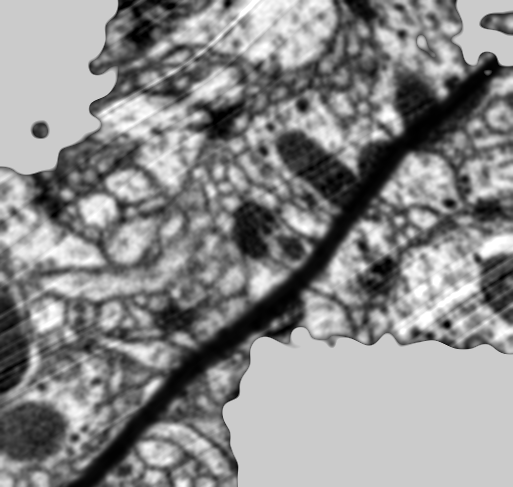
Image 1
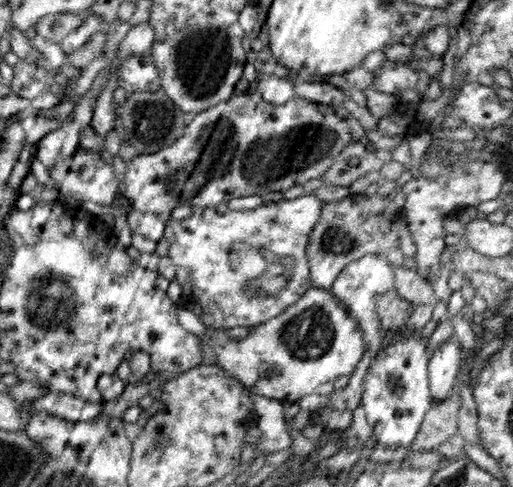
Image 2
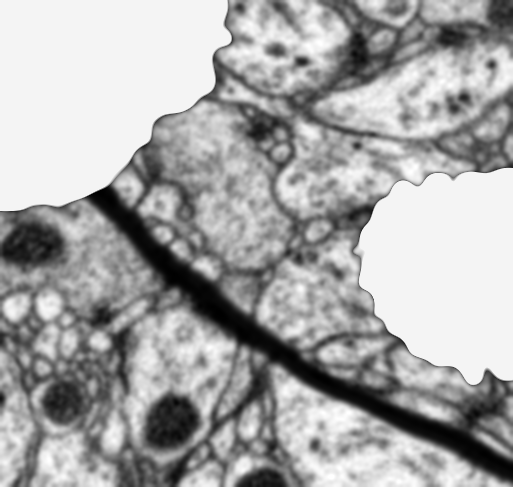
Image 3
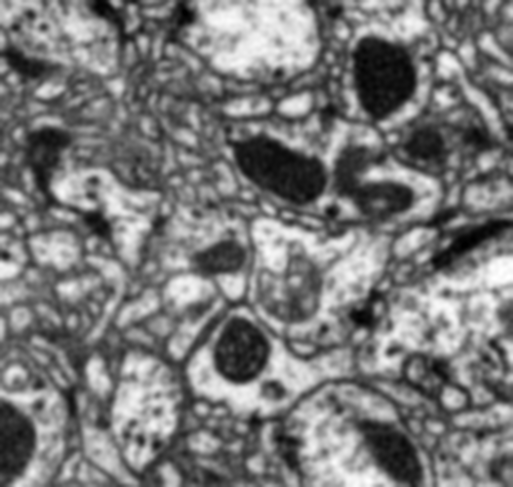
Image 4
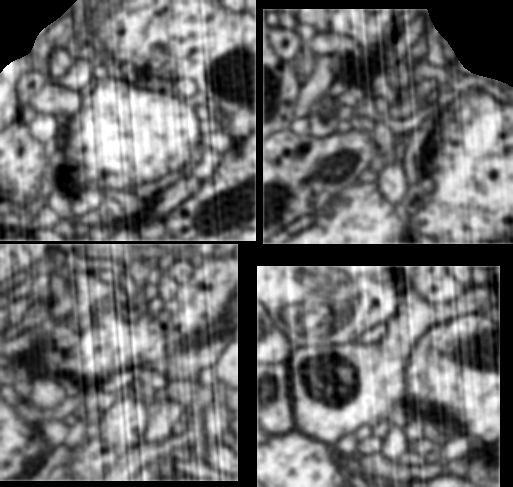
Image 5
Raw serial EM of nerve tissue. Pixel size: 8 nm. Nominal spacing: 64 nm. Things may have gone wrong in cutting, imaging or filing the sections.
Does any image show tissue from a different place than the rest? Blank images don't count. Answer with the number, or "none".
3

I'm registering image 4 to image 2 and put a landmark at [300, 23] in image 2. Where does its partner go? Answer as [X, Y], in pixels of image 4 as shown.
[279, 27]

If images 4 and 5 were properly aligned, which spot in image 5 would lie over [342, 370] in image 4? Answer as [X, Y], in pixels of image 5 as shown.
[417, 323]

